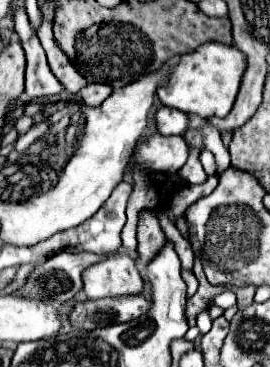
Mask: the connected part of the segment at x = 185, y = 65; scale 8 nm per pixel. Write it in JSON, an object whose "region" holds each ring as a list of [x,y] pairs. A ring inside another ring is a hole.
{"region":[[[207,42],[189,54],[181,54],[177,58],[177,64],[169,68],[167,84],[157,88],[159,100],[165,106],[171,106],[171,108],[159,108],[155,112],[155,124],[159,134],[165,134],[165,136],[185,134],[187,130],[185,114],[189,112],[201,118],[213,118],[213,116],[225,118],[233,108],[243,72],[245,72],[245,56],[235,46],[225,46],[221,42]]]}

